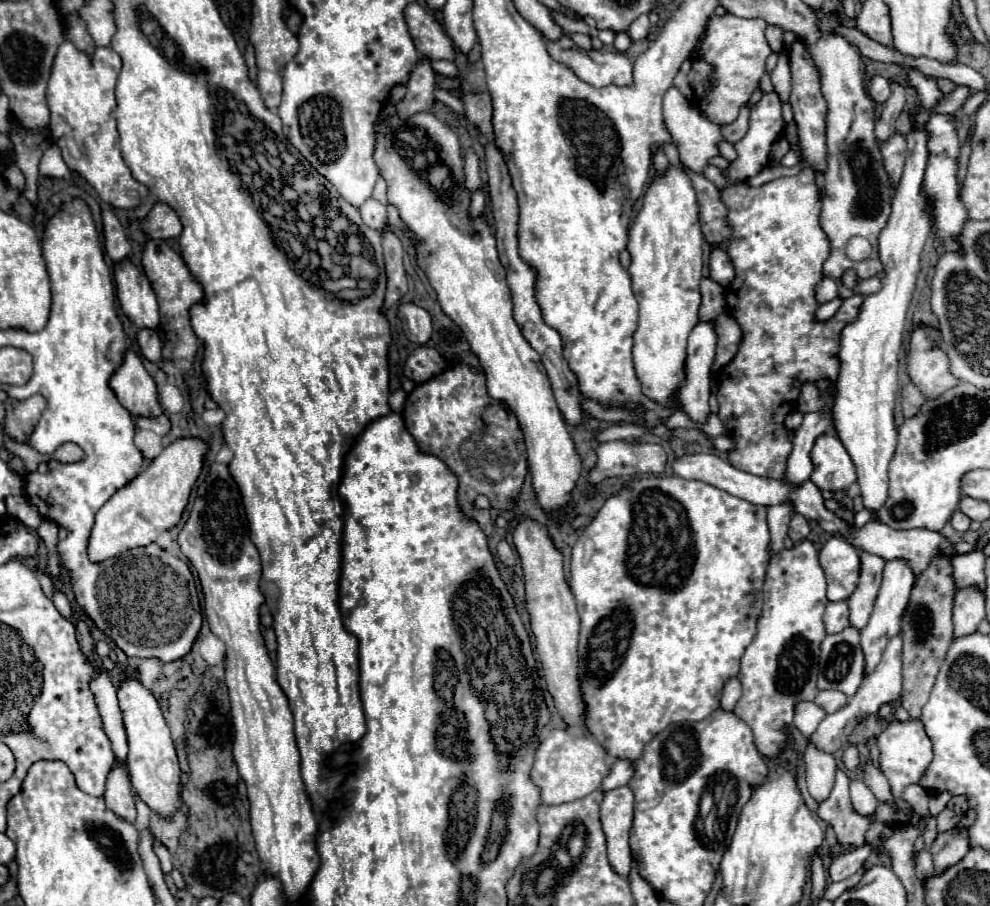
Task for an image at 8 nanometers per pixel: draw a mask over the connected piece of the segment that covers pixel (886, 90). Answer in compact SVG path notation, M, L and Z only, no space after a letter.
M874 76L874 78L870 80L870 84L868 84L868 92L870 92L870 96L872 96L876 102L884 104L884 102L890 98L890 94L892 94L890 82L884 80L882 76Z

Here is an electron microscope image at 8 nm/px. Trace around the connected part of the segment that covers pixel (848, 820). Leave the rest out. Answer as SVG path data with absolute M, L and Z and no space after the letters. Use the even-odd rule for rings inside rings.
M844 770L836 772L836 784L828 796L828 800L824 800L818 808L818 816L828 822L834 832L836 832L836 840L848 848L860 848L864 846L864 834L870 828L870 820L866 816L860 816L854 812L852 802L850 802L850 794L848 794L848 784L850 778Z

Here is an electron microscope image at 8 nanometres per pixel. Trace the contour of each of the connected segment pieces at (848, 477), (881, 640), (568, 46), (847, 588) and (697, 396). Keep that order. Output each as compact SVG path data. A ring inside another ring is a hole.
M824 432L816 438L810 460L814 466L810 480L820 490L848 490L856 482L854 464L834 432Z
M902 560L886 562L884 576L882 576L882 586L880 586L878 596L874 600L872 616L870 616L868 624L860 630L860 646L862 646L862 652L864 652L864 660L866 660L866 668L864 668L866 676L872 674L874 668L878 666L888 640L900 632L900 616L902 616L902 612L908 604L912 584L914 584L914 574L910 572L910 568L906 568L906 564L902 564Z
M566 32L558 40L546 40L546 46L554 60L570 66L580 80L596 88L608 84L632 86L632 62L622 52L582 50Z
M832 536L820 550L820 566L828 584L828 600L848 600L860 576L860 554L842 536Z
M698 322L690 336L686 348L686 380L680 386L678 398L682 410L696 424L704 424L710 408L710 368L716 352L716 332L714 322Z

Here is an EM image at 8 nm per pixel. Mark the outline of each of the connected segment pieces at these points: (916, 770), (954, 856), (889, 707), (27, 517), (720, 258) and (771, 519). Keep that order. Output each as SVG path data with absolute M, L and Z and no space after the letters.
M892 720L882 730L876 744L880 748L880 766L882 766L882 772L892 786L892 794L896 796L896 802L906 808L906 804L900 800L900 792L902 792L904 786L916 784L918 776L922 776L922 772L926 770L926 764L930 764L930 760L932 760L930 738L926 736L926 732L922 728L922 722L918 722L918 720L908 720L908 722Z
M952 828L948 832L942 832L936 836L934 844L932 844L932 858L934 858L934 876L944 874L948 868L952 868L954 864L958 864L966 852L968 852L968 844L966 844L966 830L958 830Z
M898 696L896 700L892 700L892 702L886 702L886 704L882 704L880 706L880 710L878 710L878 718L882 720L882 722L890 722L894 716L894 710L898 708L902 704L902 696Z
M8 496L6 506L8 506L8 514L14 516L16 520L20 520L22 524L26 524L28 528L36 530L40 526L42 516L38 514L38 510L24 496Z
M714 248L710 252L710 278L722 286L730 284L730 280L734 280L734 266L730 262L730 256L722 250L722 248Z
M786 504L782 508L774 506L768 508L768 526L770 526L770 556L778 554L784 548L784 538L788 532L788 522L794 516L794 508L786 508Z

